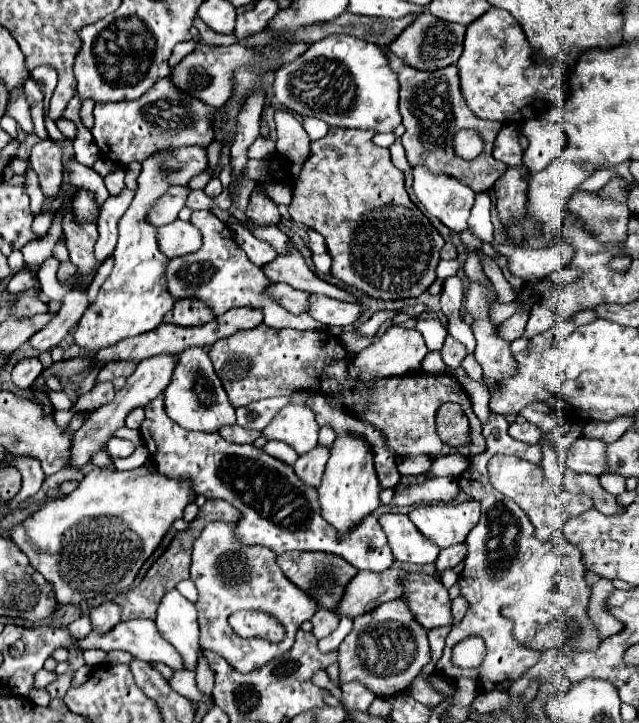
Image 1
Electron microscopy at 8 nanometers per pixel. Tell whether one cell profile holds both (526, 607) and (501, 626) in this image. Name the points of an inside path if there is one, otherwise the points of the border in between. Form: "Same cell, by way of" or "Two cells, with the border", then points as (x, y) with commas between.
Two cells, with the border (509, 615), (513, 619), (513, 638), (520, 645), (523, 645), (528, 649), (540, 652), (541, 654)

